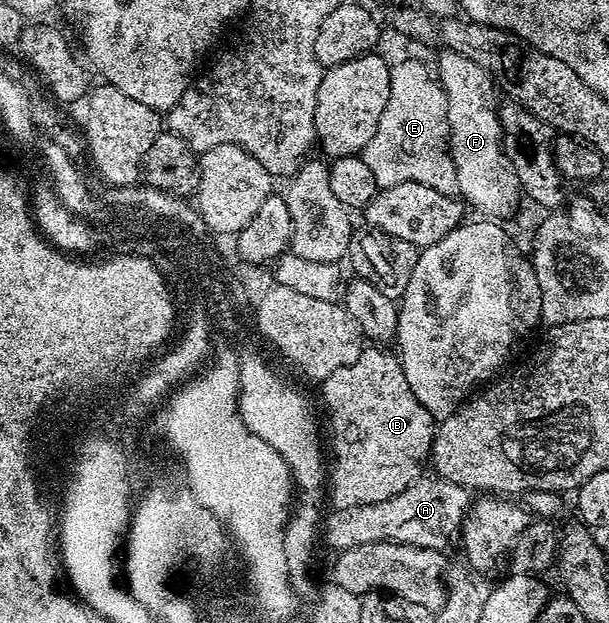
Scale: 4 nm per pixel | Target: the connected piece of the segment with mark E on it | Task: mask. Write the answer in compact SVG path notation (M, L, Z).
M417 58L394 61L389 75L391 96L387 96L387 108L383 108L375 136L371 136L367 148L359 156L367 168L371 168L378 187L414 182L427 184L427 188L435 188L435 192L456 195L455 164L449 155L447 100L441 83Z

